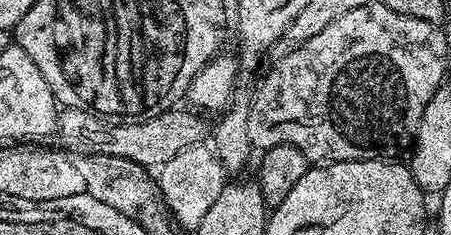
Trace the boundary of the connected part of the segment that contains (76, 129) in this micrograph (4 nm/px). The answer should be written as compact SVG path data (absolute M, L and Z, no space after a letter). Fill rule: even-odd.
M64 107L59 110L56 119L56 133L60 137L59 144L72 155L118 155L145 167L159 167L174 159L178 151L199 145L209 136L210 125L203 121L205 118L199 112L180 108L170 108L162 115L154 115L154 119L122 121L101 117L99 113Z

